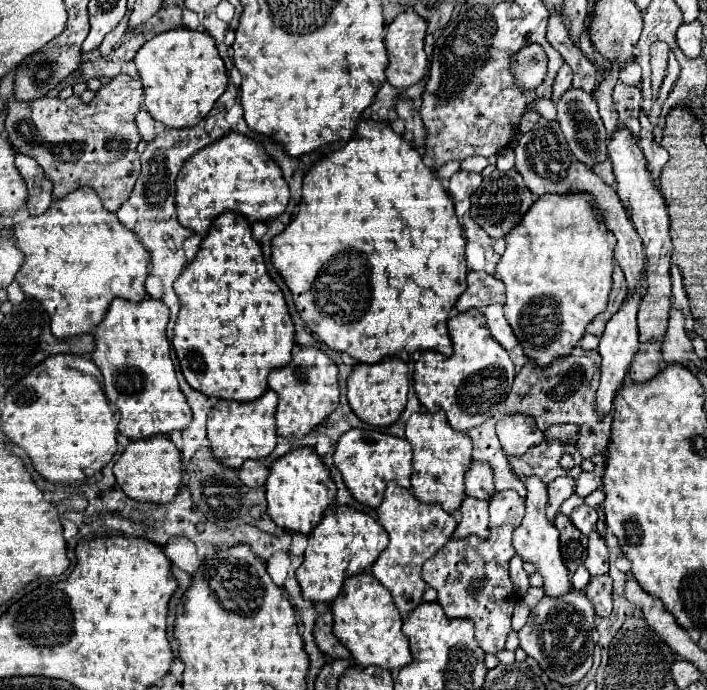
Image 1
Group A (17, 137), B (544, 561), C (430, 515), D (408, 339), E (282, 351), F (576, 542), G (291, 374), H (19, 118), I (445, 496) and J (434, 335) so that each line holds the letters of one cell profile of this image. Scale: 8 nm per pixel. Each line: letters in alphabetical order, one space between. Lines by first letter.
A H
B
C
D J
E
F
G
I

